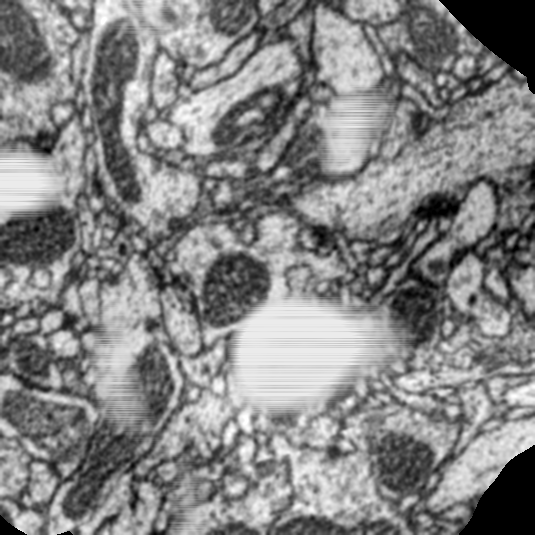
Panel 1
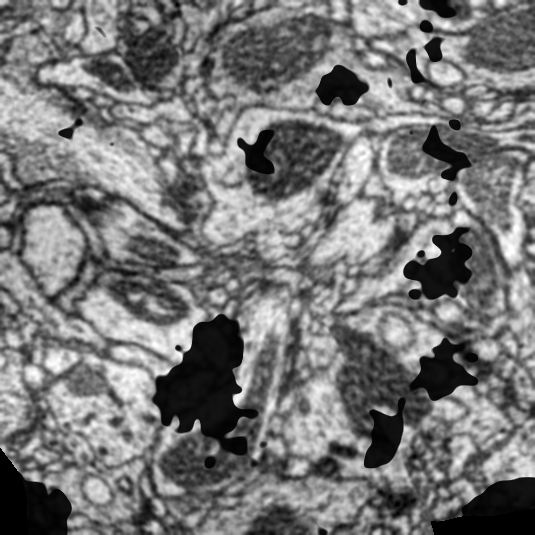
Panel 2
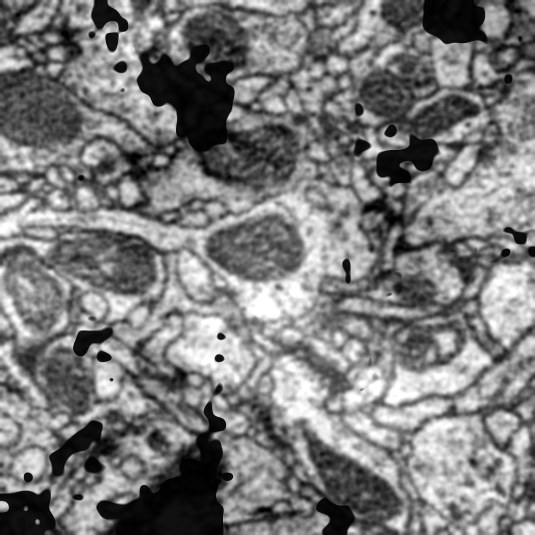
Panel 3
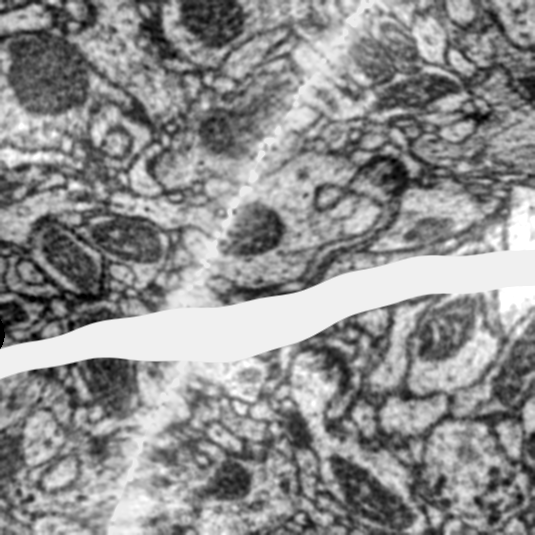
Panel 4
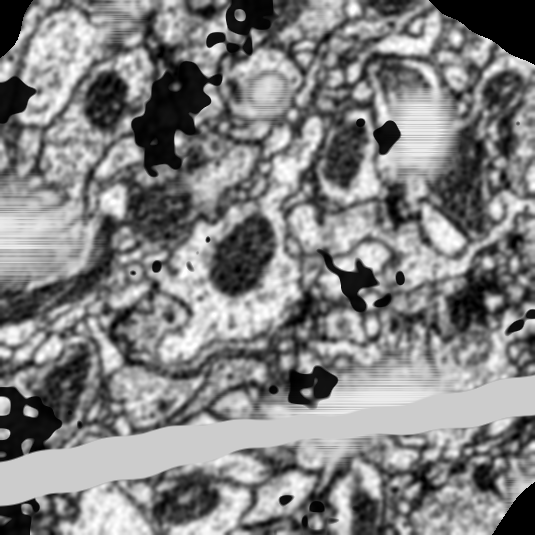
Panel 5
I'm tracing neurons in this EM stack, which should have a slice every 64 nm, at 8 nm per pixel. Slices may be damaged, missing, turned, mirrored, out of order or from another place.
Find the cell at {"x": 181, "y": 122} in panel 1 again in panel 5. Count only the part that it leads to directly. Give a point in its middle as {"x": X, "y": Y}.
{"x": 190, "y": 530}

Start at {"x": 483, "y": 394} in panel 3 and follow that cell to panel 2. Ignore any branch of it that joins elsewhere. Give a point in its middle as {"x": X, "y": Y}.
{"x": 9, "y": 272}

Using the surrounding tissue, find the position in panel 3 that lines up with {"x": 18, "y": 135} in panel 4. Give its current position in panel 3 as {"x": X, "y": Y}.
{"x": 1, "y": 158}

